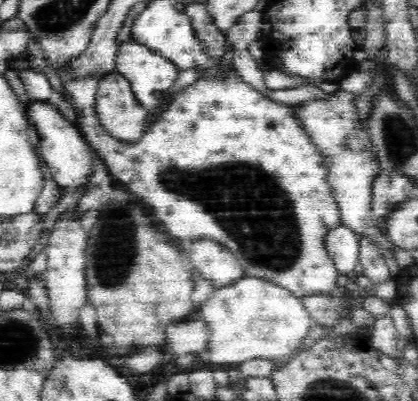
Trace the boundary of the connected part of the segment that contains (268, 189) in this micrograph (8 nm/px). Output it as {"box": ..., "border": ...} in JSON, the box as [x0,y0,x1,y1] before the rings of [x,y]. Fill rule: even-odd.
{"box":[63,68,343,297],"border":[[[228,68],[228,73],[222,74],[220,80],[199,78],[192,86],[182,90],[180,95],[175,95],[174,101],[170,105],[164,106],[166,111],[161,111],[162,115],[157,115],[158,121],[150,129],[146,129],[138,142],[124,143],[119,138],[106,133],[103,130],[104,127],[100,124],[100,120],[98,120],[98,116],[96,116],[97,89],[100,86],[101,79],[102,77],[84,77],[84,79],[76,79],[76,81],[63,81],[63,86],[72,97],[74,110],[76,110],[76,125],[82,133],[86,133],[86,141],[90,141],[90,148],[96,154],[96,157],[106,161],[107,171],[110,171],[108,176],[114,181],[124,183],[130,189],[129,195],[136,195],[140,199],[140,203],[150,211],[150,215],[156,221],[160,221],[172,237],[178,237],[182,241],[212,240],[216,243],[222,243],[224,247],[228,247],[237,256],[244,276],[266,278],[299,297],[318,295],[318,293],[332,293],[332,296],[334,296],[337,290],[336,277],[338,273],[325,248],[325,235],[328,235],[331,229],[340,225],[343,217],[338,200],[334,199],[336,194],[334,194],[330,180],[328,180],[330,177],[324,169],[324,165],[328,165],[328,160],[322,154],[323,151],[312,144],[310,134],[304,128],[301,113],[298,113],[298,107],[280,104],[278,101],[266,98],[262,93],[254,90],[248,83],[240,79],[234,68]]]}

